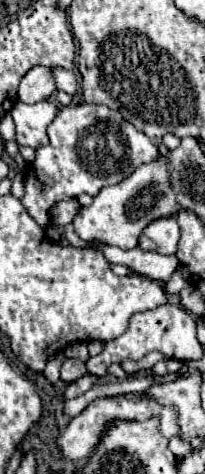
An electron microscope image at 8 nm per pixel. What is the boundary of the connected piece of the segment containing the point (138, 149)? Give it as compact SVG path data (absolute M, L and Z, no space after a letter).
M101 104L63 106L49 124L47 134L49 144L37 148L35 160L27 166L25 196L21 200L29 216L41 228L51 222L49 212L55 204L81 194L97 196L103 186L119 184L143 162L159 158L159 150L143 132L139 132L119 112Z

